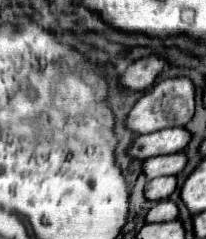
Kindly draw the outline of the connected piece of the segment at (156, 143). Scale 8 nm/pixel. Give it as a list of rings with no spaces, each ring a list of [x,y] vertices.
[[[182,127],[164,129],[158,133],[150,133],[150,135],[140,135],[128,147],[128,157],[144,161],[144,159],[156,157],[156,155],[178,153],[178,151],[182,151],[182,147],[188,145],[188,141],[190,141],[190,133]]]

